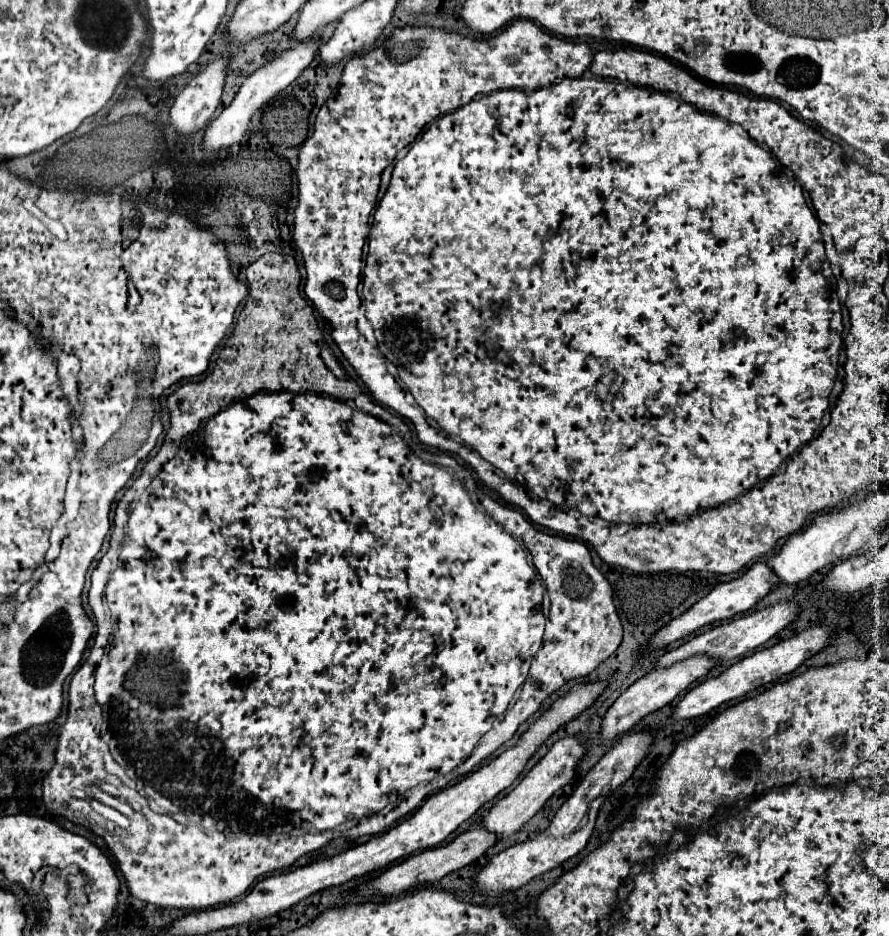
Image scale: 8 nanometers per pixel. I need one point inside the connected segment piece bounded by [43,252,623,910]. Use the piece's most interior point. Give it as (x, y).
(379, 623)

